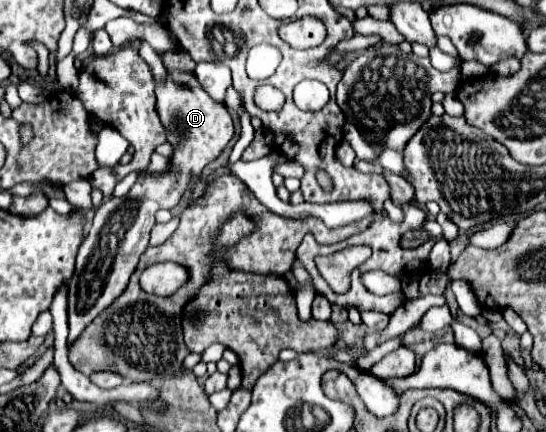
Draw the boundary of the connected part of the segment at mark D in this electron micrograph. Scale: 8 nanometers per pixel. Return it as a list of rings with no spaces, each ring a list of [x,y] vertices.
[[[168,70],[166,82],[156,84],[156,98],[156,112],[166,126],[168,142],[176,148],[172,156],[172,168],[168,174],[162,176],[138,176],[136,184],[124,198],[112,198],[96,210],[92,228],[76,256],[74,276],[70,278],[68,346],[102,310],[106,310],[126,290],[140,254],[148,248],[156,210],[174,208],[188,188],[192,176],[200,176],[204,166],[210,164],[226,148],[234,134],[230,114],[224,110],[222,104],[214,102],[198,86],[198,80],[192,72]]]

